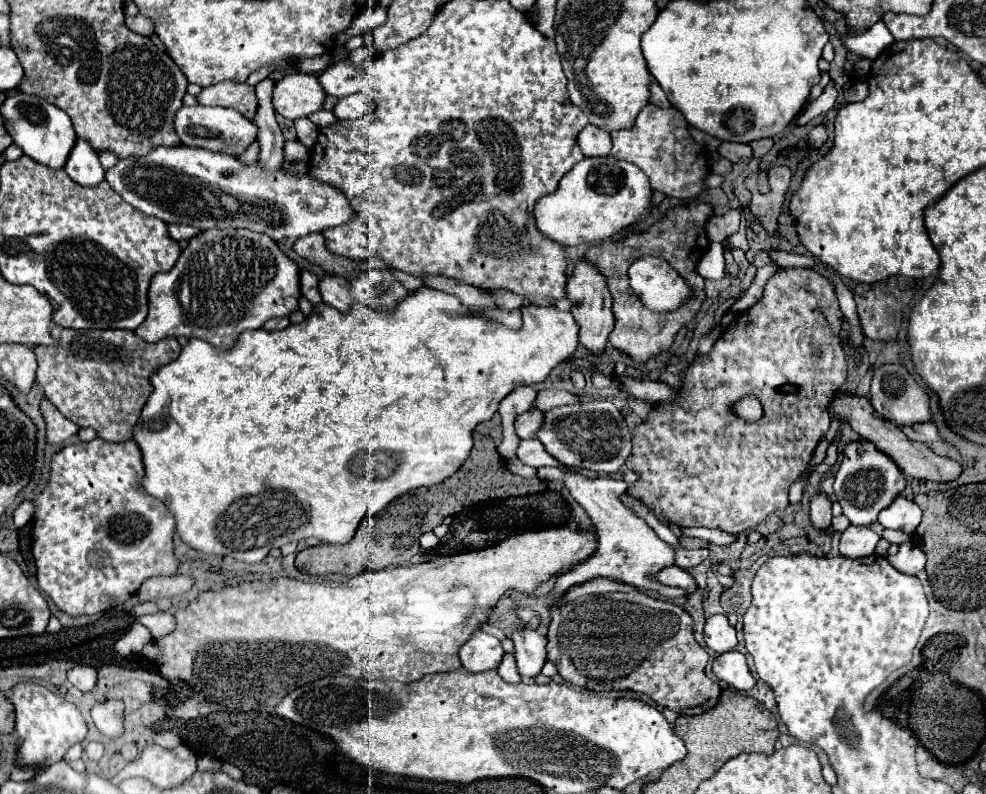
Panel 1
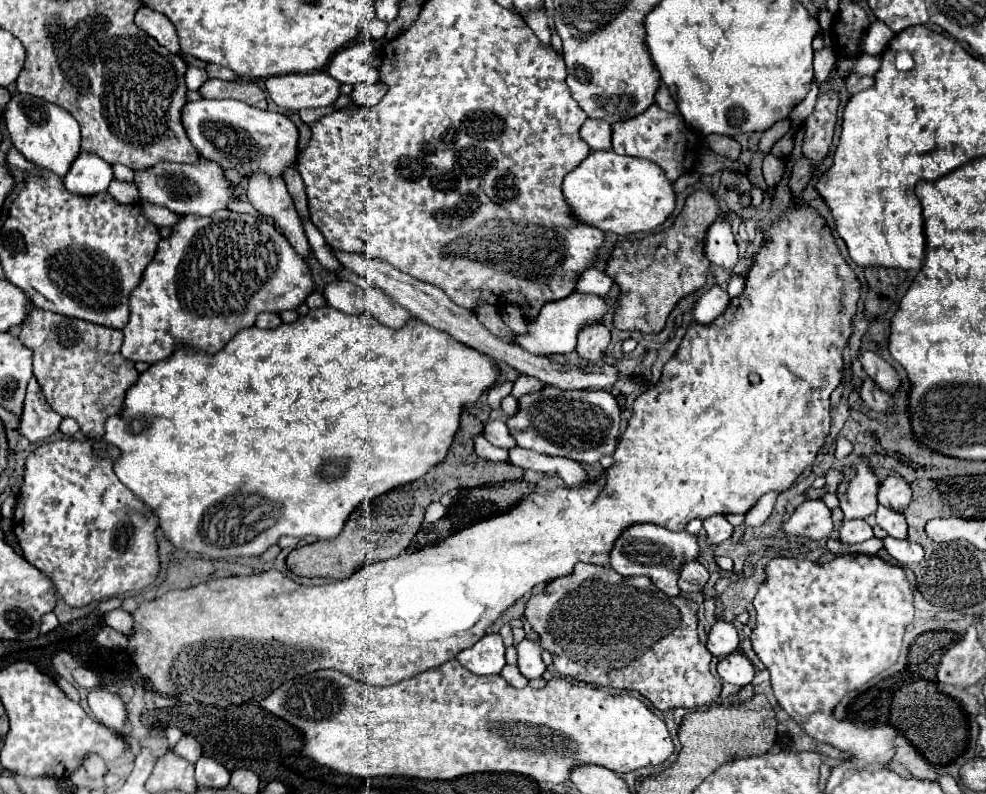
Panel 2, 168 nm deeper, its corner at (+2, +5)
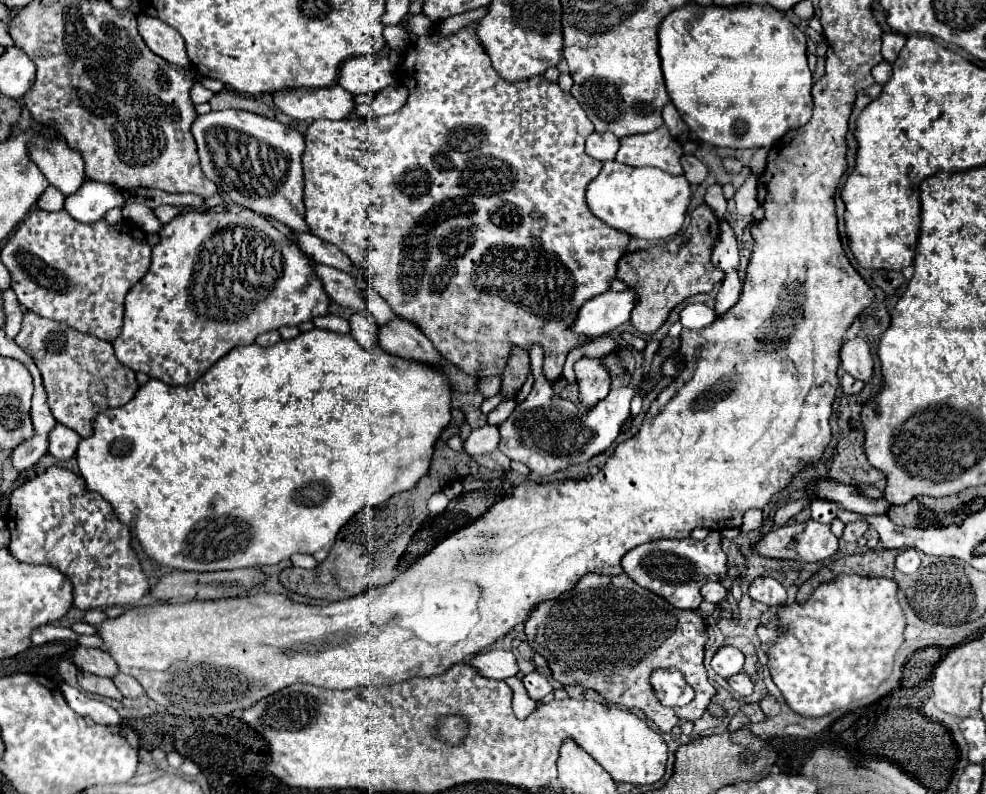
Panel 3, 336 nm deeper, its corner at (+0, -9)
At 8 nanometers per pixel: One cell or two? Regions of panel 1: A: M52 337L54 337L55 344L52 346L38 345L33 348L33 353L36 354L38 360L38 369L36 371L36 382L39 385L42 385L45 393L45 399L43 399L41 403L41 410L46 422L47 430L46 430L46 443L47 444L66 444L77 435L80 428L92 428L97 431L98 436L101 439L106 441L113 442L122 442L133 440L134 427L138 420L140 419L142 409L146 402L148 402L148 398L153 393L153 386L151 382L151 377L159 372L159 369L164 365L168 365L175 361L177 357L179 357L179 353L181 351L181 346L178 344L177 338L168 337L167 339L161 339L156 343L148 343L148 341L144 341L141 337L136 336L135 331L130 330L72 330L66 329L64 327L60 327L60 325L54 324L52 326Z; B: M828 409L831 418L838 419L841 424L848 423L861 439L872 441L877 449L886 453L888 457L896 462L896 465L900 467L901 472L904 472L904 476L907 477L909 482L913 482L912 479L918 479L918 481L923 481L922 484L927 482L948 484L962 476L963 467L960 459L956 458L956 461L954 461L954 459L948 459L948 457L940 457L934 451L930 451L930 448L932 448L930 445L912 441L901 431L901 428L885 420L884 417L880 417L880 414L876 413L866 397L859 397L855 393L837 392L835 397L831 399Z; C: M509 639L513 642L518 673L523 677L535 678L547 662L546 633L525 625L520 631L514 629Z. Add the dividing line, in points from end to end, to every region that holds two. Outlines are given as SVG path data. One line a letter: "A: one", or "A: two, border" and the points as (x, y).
A: two, border (45, 398), (63, 414), (81, 427)
B: one
C: one

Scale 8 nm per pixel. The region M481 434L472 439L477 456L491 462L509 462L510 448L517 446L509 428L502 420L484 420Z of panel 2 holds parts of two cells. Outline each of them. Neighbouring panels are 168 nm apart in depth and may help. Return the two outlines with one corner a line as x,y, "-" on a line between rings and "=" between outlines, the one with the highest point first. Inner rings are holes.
484,420
484,428
481,434
484,438
491,442
493,446
506,449
510,451
510,448
517,446
514,437
510,435
509,428
502,420
=
476,434
472,438
476,455
480,456
483,460
490,460
491,462
509,462
509,451
498,446
493,446
483,436
483,434

